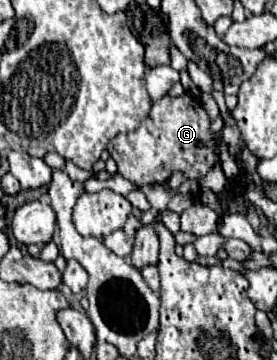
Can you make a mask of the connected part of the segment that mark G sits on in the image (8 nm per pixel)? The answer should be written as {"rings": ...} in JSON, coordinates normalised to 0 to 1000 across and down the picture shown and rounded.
{"rings":[[[679,258],[650,269],[592,269],[549,292],[534,331],[477,369],[433,369],[390,397],[397,436],[426,458],[426,481],[469,508],[513,519],[534,508],[599,508],[628,475],[657,475],[679,497],[722,497],[787,442],[791,394],[823,397],[830,431],[852,442],[874,481],[903,481],[931,458],[917,436],[874,397],[852,336],[827,319],[812,350],[787,369],[758,364],[758,331],[715,269]]]}

